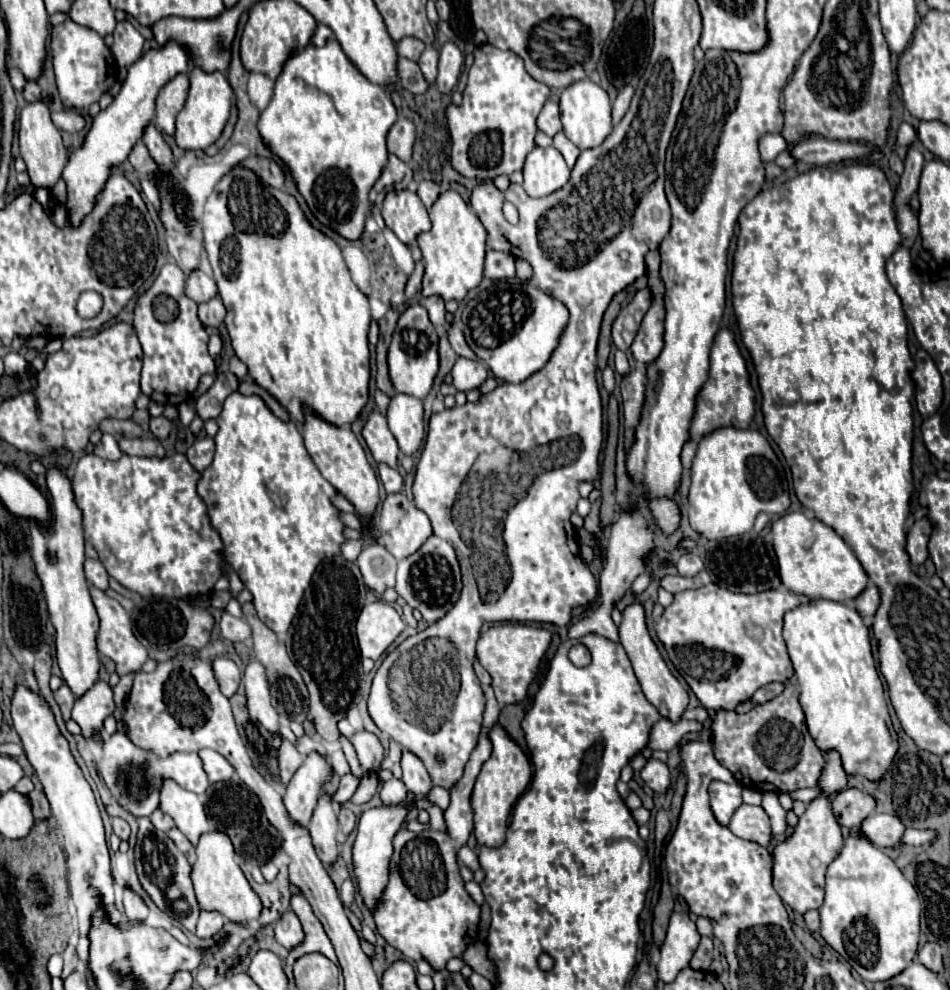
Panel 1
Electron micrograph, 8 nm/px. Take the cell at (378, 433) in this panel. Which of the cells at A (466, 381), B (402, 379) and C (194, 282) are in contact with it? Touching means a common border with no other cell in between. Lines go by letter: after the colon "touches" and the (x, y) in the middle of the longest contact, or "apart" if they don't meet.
A: apart
B: apart
C: apart

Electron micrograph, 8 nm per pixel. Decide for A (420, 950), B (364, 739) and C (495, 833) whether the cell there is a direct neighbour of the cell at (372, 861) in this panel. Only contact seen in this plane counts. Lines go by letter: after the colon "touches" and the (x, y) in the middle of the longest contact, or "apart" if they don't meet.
A: touches (388, 868)
B: apart
C: apart

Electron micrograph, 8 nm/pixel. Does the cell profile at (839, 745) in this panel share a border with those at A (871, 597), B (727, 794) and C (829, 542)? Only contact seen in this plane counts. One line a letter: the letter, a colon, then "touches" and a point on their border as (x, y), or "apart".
A: touches (859, 613)
B: apart
C: touches (830, 599)

